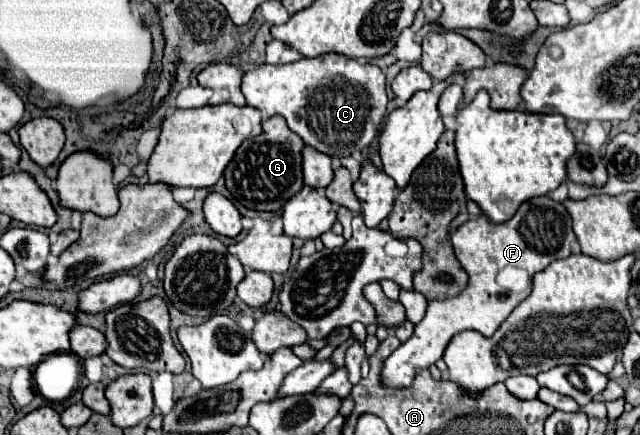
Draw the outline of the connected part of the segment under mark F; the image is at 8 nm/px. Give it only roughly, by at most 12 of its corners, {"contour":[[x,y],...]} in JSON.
{"contour":[[548,196],[502,224],[452,234],[468,286],[428,302],[382,368],[410,386],[450,338],[490,338],[532,276],[572,254],[572,220]]}

